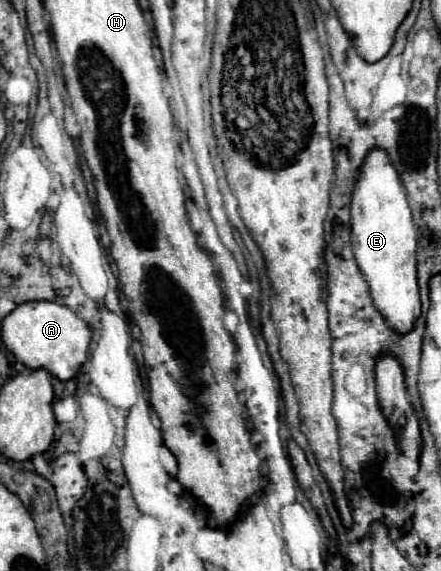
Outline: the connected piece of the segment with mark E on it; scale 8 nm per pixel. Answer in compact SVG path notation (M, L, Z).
M372 150L368 154L352 194L350 218L354 256L368 282L372 302L394 332L408 334L422 314L416 278L416 226L406 192L384 150Z

